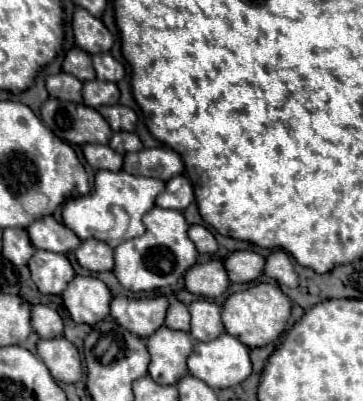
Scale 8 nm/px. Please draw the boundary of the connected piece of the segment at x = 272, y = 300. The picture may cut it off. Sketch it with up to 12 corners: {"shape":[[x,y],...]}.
{"shape":[[275,284],[227,298],[225,332],[249,348],[277,340],[291,302]]}

